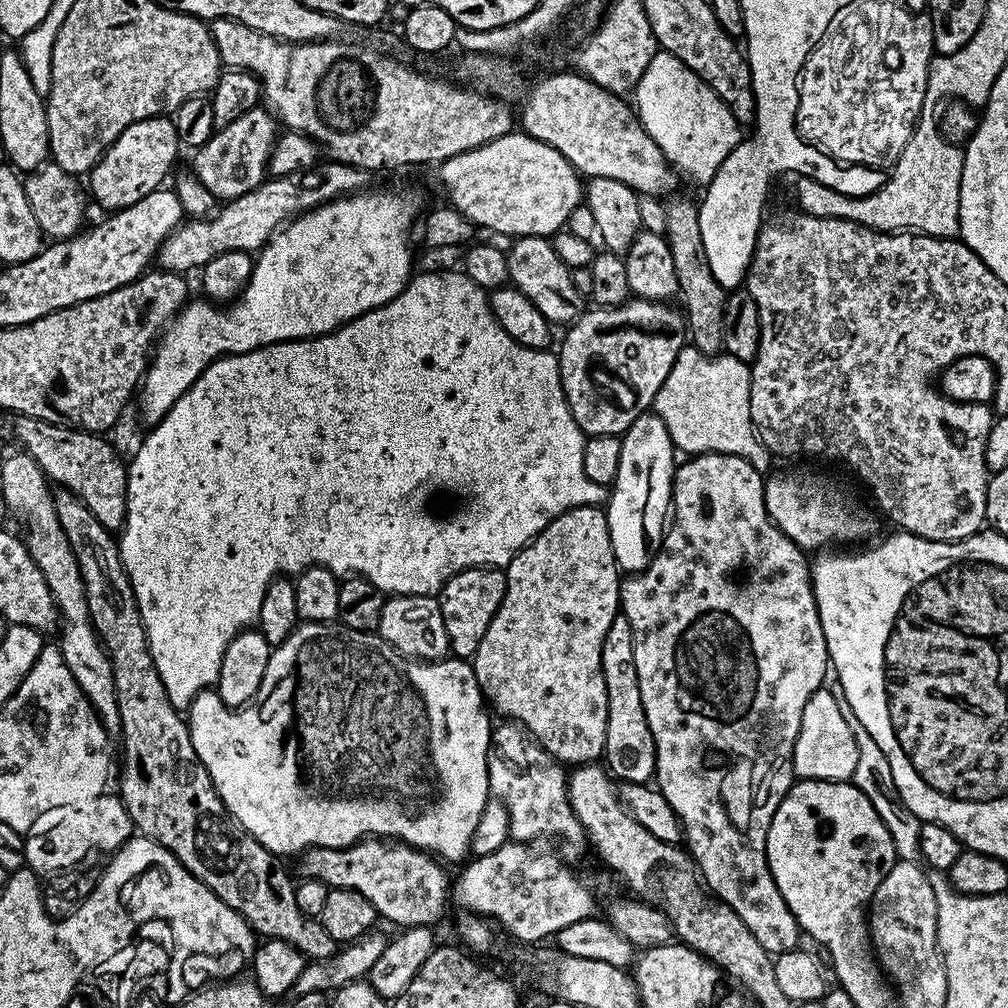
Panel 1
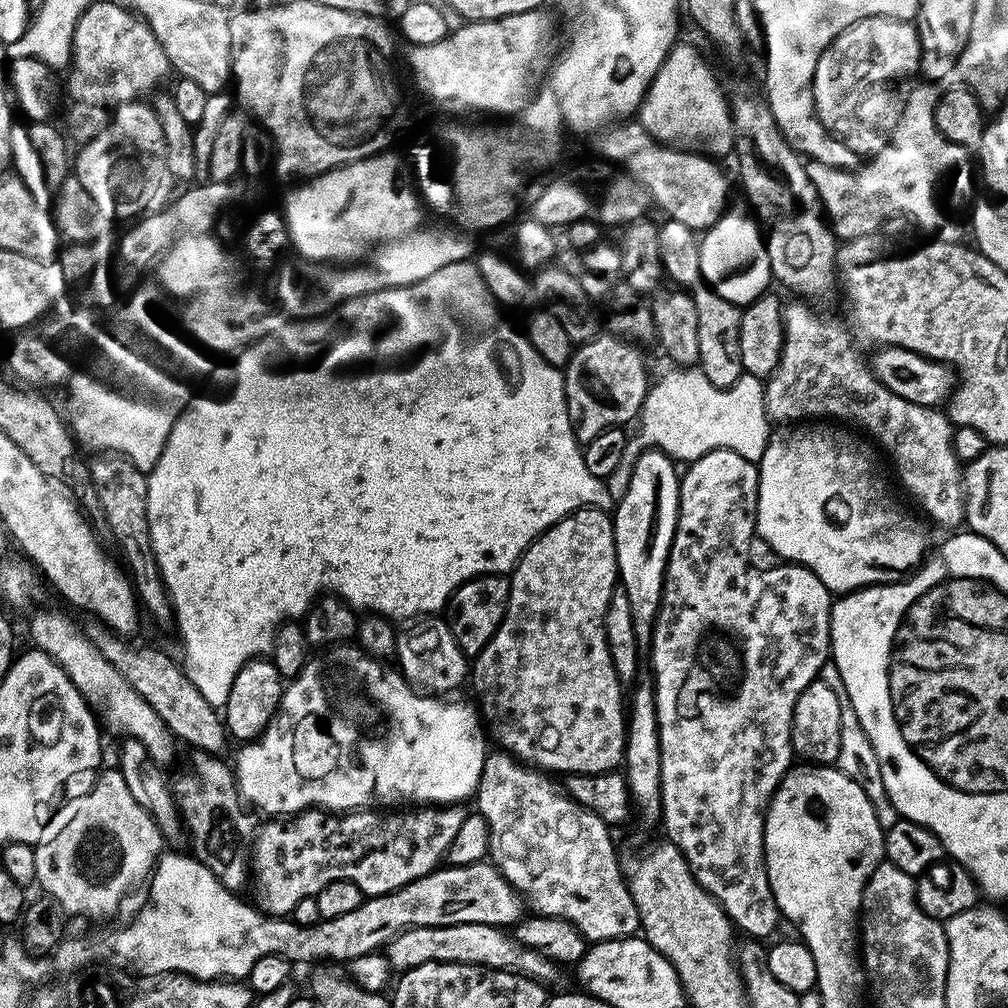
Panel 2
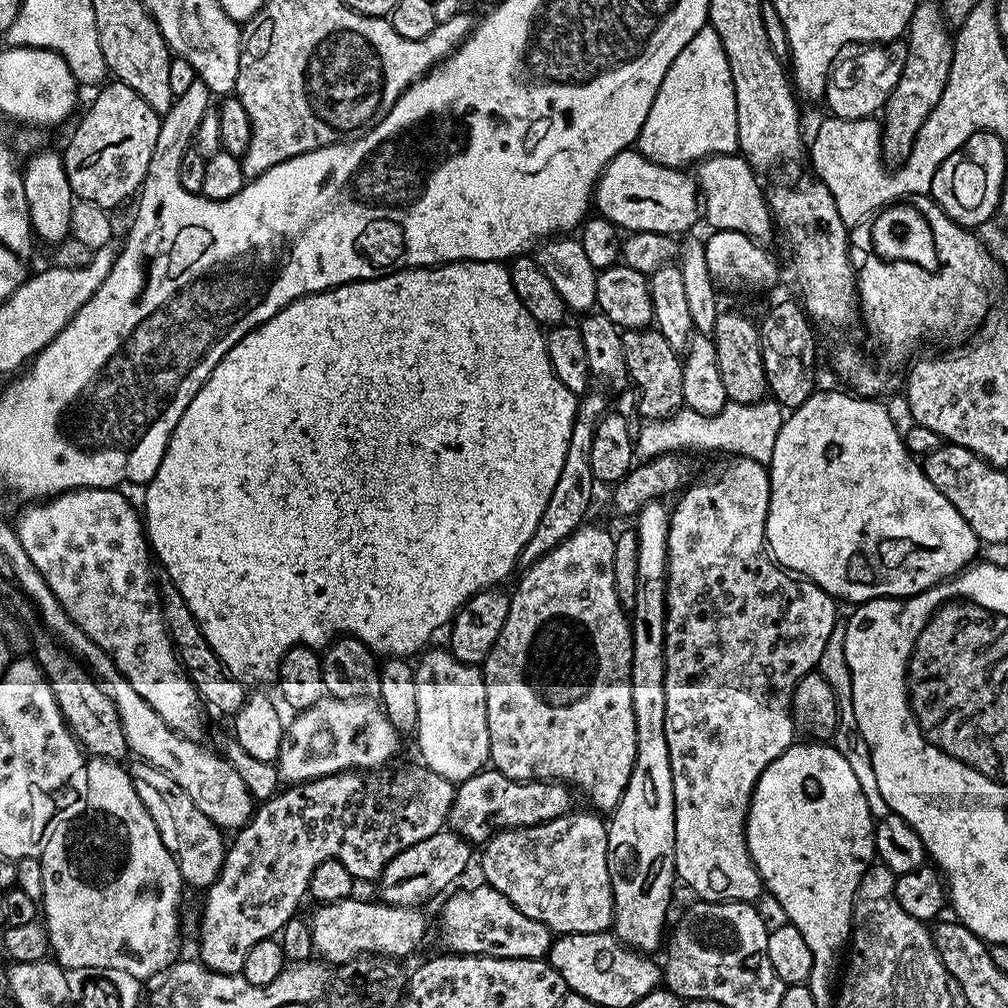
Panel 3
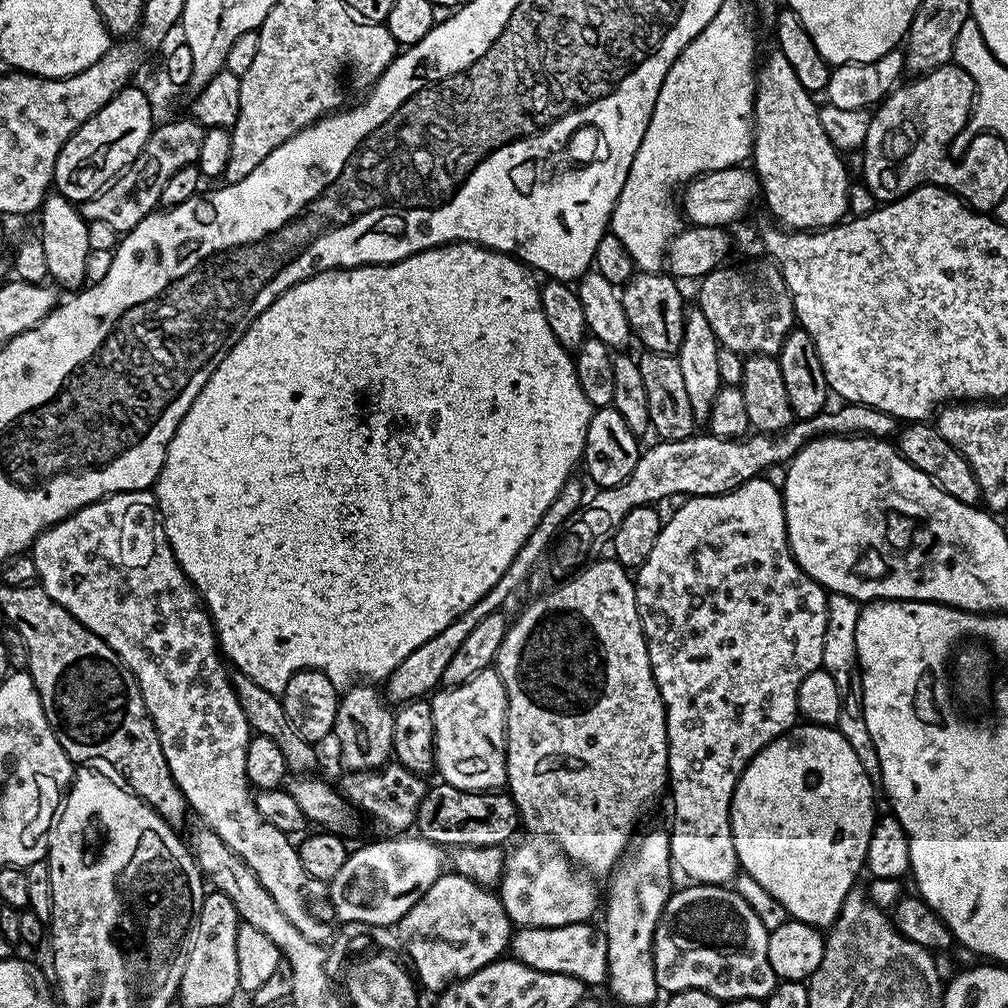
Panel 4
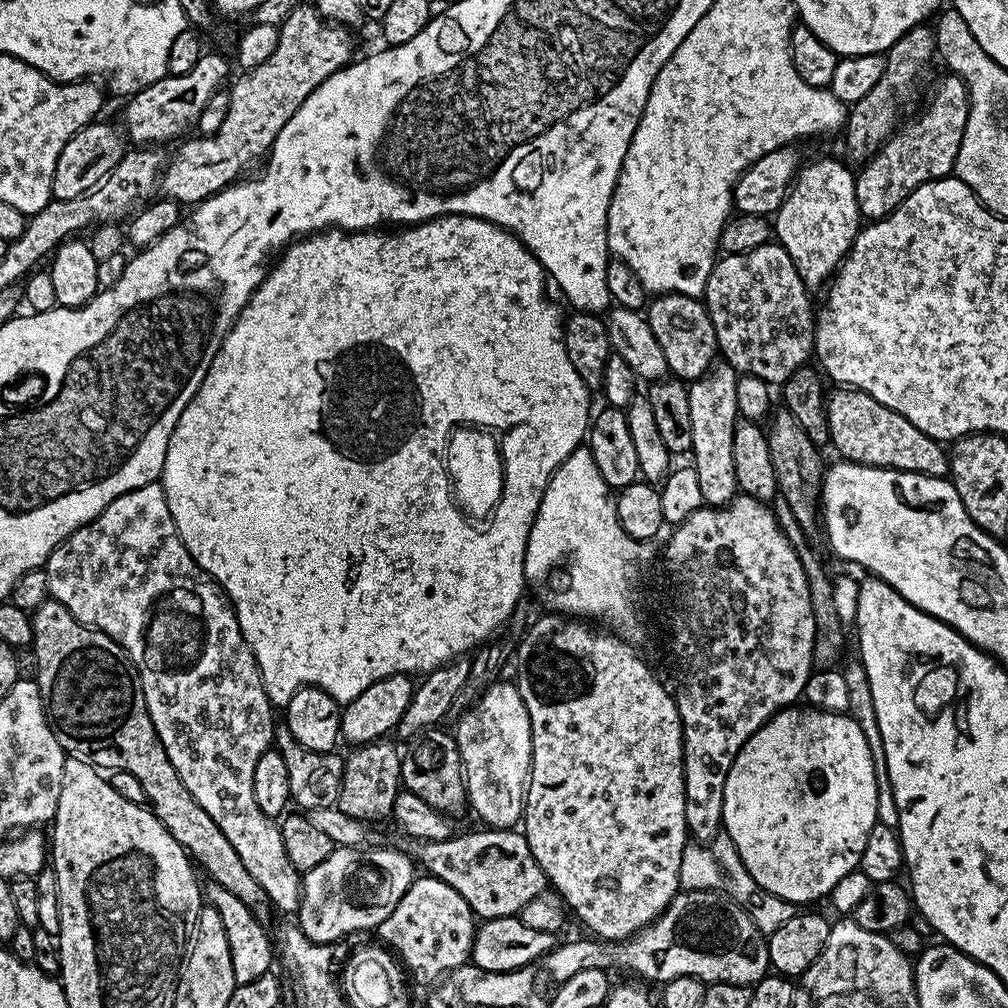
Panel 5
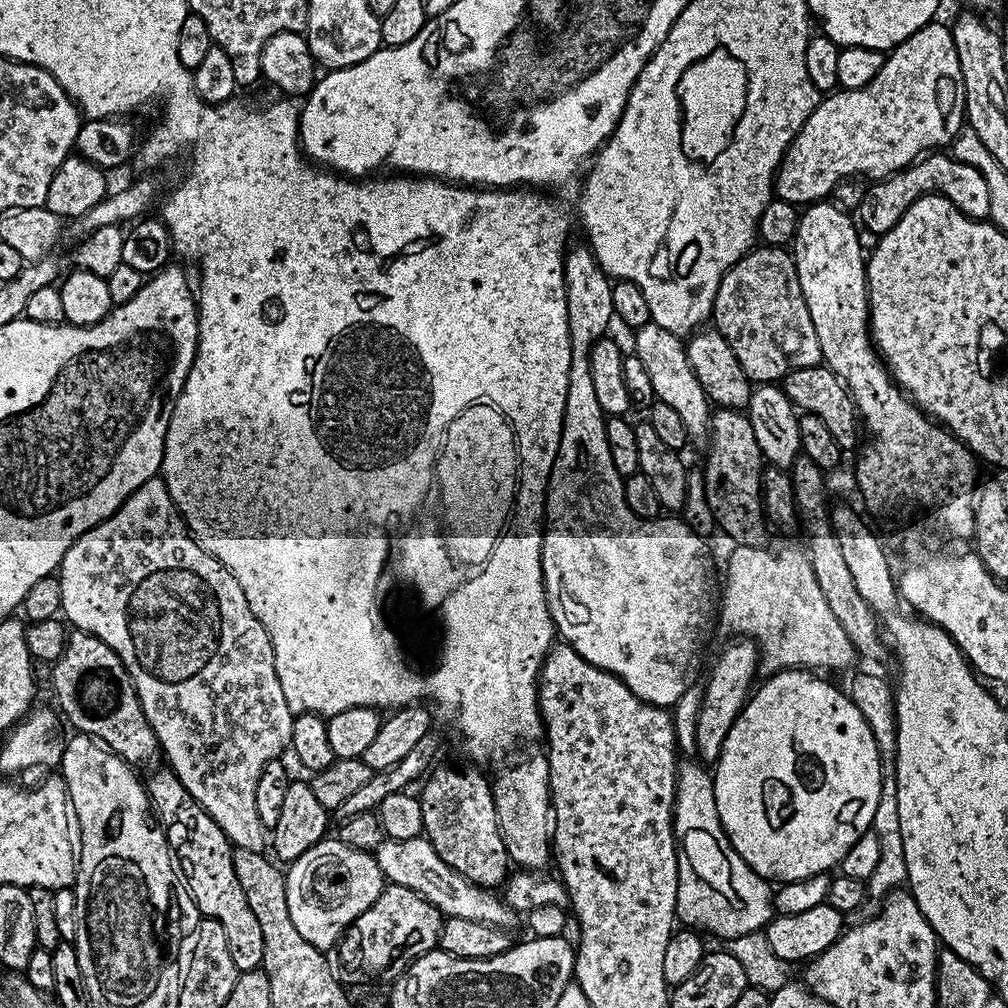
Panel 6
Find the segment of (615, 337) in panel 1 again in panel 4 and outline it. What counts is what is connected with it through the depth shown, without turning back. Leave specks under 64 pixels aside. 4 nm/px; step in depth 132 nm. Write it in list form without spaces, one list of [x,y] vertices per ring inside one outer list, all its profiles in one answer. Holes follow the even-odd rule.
[[[568,479],[562,486],[562,490],[558,490],[558,494],[550,502],[546,514],[542,514],[538,526],[534,526],[530,538],[526,538],[522,550],[518,550],[514,562],[510,562],[506,574],[502,574],[502,578],[498,578],[496,585],[482,598],[478,598],[478,602],[474,602],[474,606],[470,606],[470,610],[466,610],[454,622],[450,622],[450,626],[446,626],[446,630],[442,630],[434,638],[430,638],[430,642],[422,642],[422,646],[418,646],[418,650],[414,650],[414,654],[407,656],[388,675],[386,681],[388,692],[386,688],[386,696],[393,705],[408,704],[412,700],[419,700],[435,693],[441,687],[440,679],[442,678],[442,673],[446,670],[447,664],[450,663],[450,658],[454,658],[454,654],[458,654],[458,649],[462,647],[462,641],[474,631],[474,626],[478,626],[478,622],[482,622],[482,618],[487,618],[489,614],[501,611],[504,608],[506,598],[511,595],[517,595],[525,587],[525,580],[532,568],[543,561],[544,554],[548,550],[548,543],[556,537],[560,527],[585,503],[585,481],[576,479]]]

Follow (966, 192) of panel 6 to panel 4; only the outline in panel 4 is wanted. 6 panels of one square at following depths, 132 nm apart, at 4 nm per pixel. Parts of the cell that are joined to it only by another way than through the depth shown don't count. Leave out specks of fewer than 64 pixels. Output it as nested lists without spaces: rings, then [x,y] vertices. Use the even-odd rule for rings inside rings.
[[[955,62],[909,81],[909,84],[901,83],[893,88],[872,112],[870,131],[866,134],[866,142],[862,149],[864,155],[862,184],[868,188],[876,202],[901,200],[906,194],[910,194],[925,183],[925,173],[929,173],[938,162],[949,155],[954,138],[958,138],[958,134],[968,124],[968,117],[972,115],[976,84],[970,78],[970,74],[966,74],[966,70],[959,68]]]

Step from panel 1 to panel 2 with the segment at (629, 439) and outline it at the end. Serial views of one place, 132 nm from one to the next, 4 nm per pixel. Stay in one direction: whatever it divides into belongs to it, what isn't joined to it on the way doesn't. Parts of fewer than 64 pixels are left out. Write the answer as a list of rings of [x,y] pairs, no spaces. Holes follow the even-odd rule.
[[[649,450],[636,459],[632,477],[626,494],[614,508],[614,527],[616,530],[616,571],[618,584],[626,590],[630,598],[630,618],[634,618],[636,643],[648,646],[652,643],[652,631],[656,629],[656,615],[660,609],[660,599],[664,589],[664,571],[668,565],[668,555],[672,539],[676,533],[678,515],[678,468],[671,456],[664,452]]]

